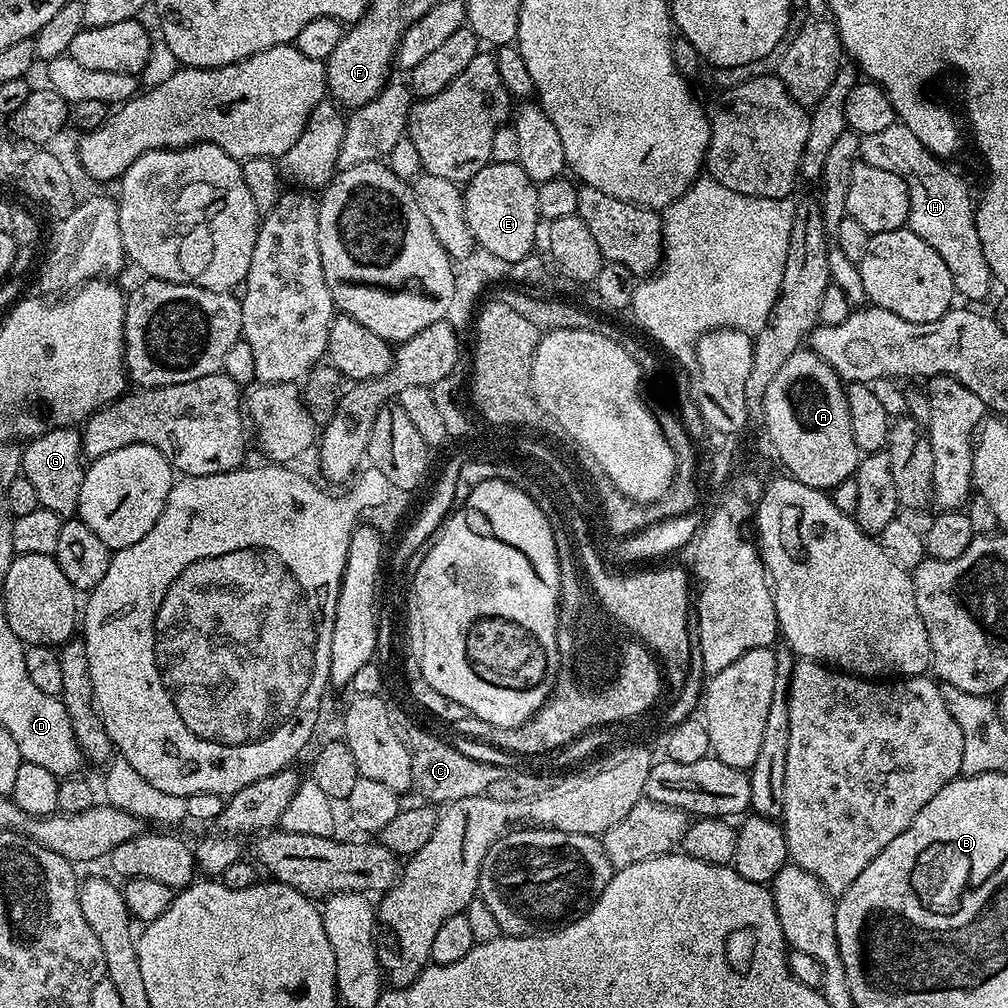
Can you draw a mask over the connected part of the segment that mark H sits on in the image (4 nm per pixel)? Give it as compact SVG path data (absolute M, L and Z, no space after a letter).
M895 122L878 133L863 137L860 141L860 160L870 166L878 166L878 170L890 170L898 174L906 182L910 194L910 210L908 211L908 222L906 227L922 242L934 246L934 250L946 262L946 266L952 275L952 286L957 293L960 292L968 300L984 300L988 291L994 288L994 277L990 266L986 262L986 254L982 254L982 242L978 238L976 229L976 213L974 207L960 198L958 186L952 183L949 171L943 170L942 160L926 150L922 142L902 122Z

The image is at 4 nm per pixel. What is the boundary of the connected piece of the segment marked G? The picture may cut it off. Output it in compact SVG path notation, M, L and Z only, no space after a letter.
M50 428L29 439L23 445L22 451L24 453L22 474L30 478L34 485L40 507L62 518L75 517L80 502L80 487L86 475L86 464L82 459L81 433L76 428Z

